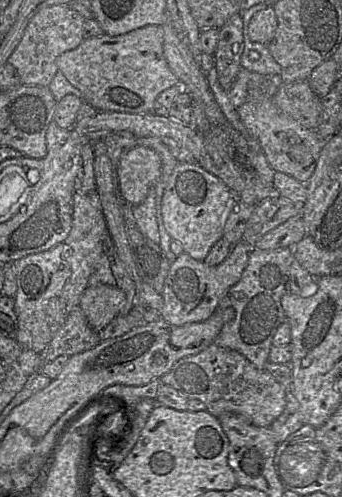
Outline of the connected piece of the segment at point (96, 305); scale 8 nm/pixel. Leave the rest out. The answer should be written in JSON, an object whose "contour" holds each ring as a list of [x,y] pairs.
{"contour":[[[98,284],[84,290],[79,307],[89,326],[100,331],[120,314],[125,299],[125,293],[117,286]]]}

